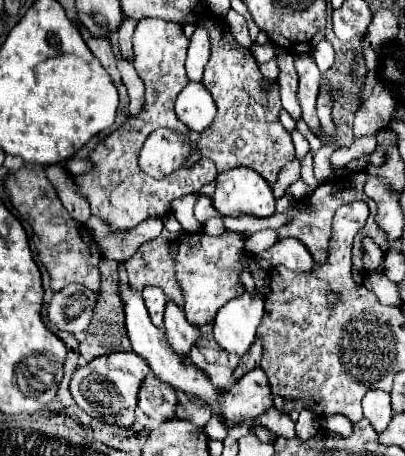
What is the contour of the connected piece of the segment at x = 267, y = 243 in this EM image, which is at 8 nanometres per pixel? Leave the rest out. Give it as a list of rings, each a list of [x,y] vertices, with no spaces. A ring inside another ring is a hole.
[[[261,230],[261,232],[255,232],[255,234],[247,236],[243,248],[249,254],[259,254],[259,252],[271,248],[275,242],[277,242],[277,230]]]

